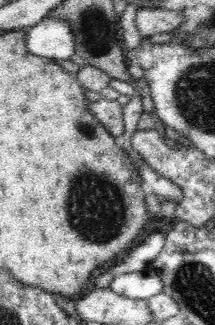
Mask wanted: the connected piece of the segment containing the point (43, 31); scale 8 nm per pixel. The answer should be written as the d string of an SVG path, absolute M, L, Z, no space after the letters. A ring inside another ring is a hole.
M46 16L26 33L28 53L42 59L69 60L76 54L74 33L70 23Z

